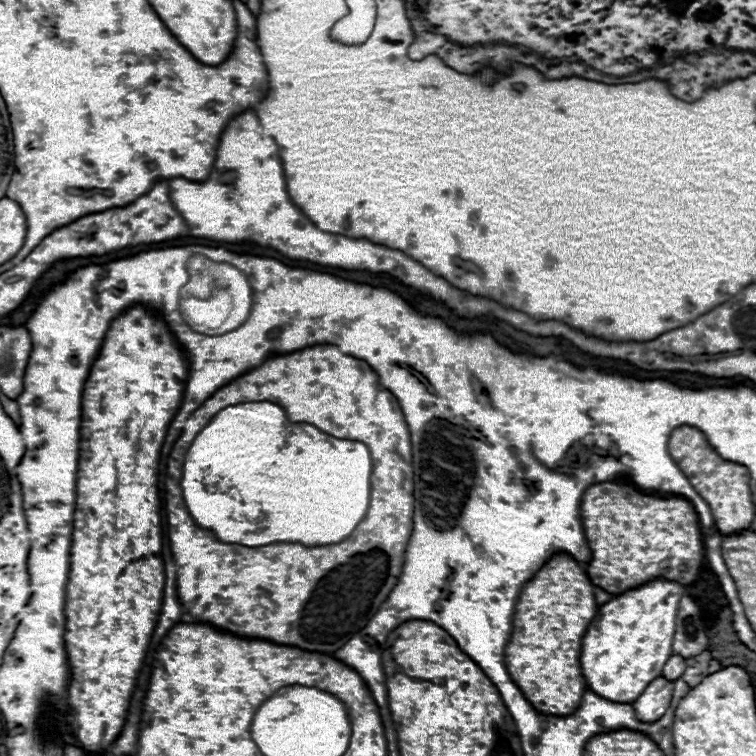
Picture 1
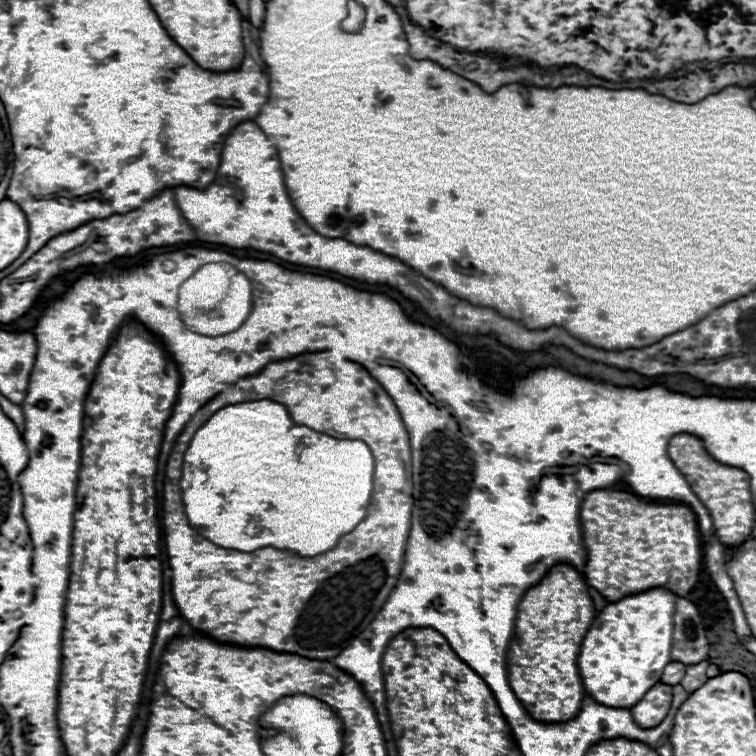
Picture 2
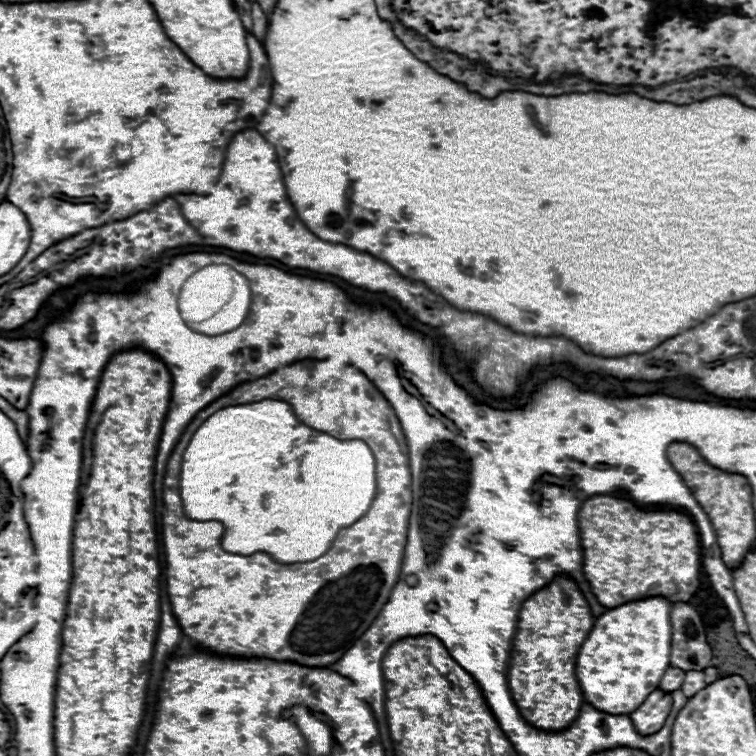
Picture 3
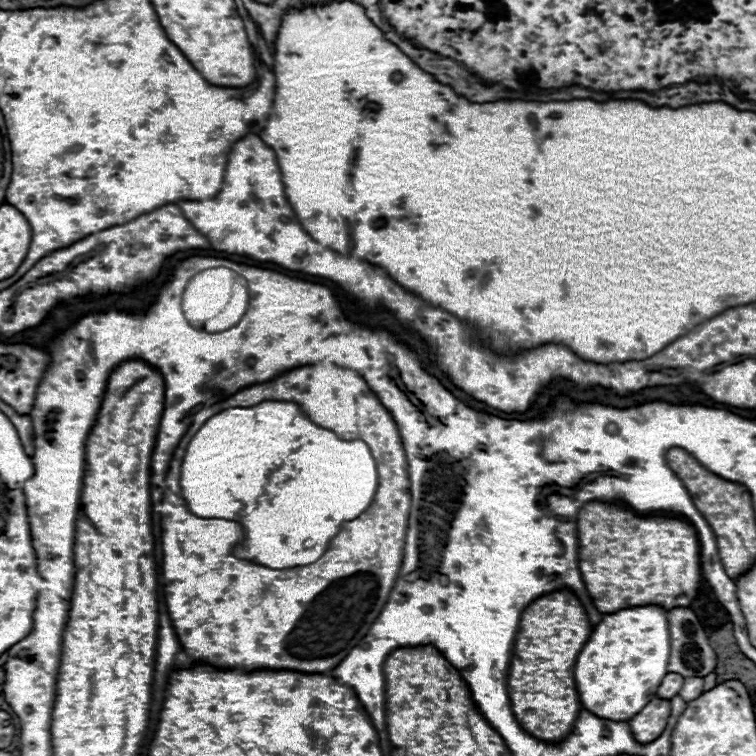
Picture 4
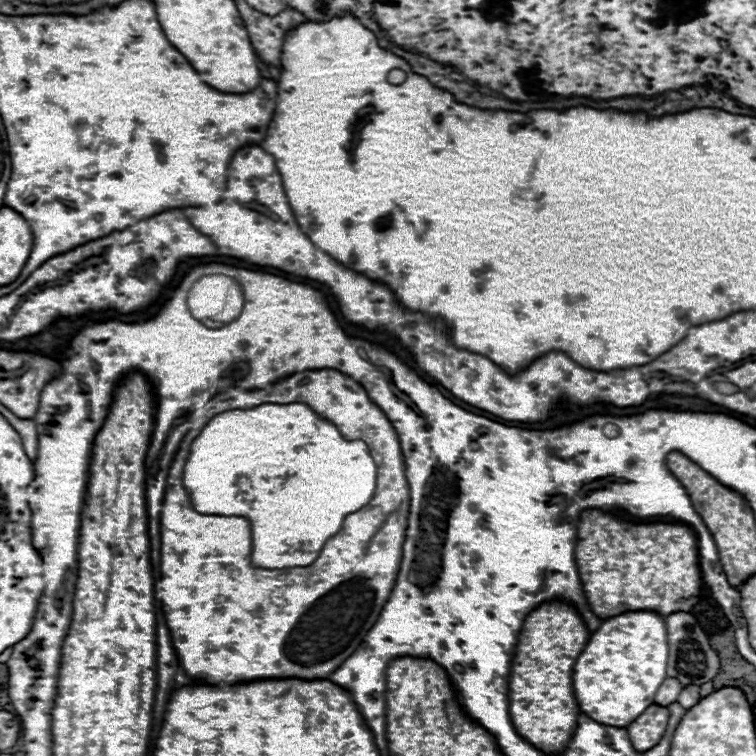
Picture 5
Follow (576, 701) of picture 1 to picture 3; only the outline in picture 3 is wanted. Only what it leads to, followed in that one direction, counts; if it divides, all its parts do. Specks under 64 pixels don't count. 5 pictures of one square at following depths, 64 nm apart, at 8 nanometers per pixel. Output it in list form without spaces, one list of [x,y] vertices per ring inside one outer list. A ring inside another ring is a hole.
[[[556,576],[522,604],[510,654],[510,662],[518,664],[508,664],[508,688],[528,724],[540,730],[564,730],[576,720],[584,702],[574,670],[576,652],[592,630],[592,620],[590,606],[570,576]]]

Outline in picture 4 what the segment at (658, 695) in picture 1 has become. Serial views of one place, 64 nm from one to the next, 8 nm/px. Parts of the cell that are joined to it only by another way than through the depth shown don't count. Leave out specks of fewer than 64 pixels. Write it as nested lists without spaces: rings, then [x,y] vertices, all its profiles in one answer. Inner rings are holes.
[[[654,696],[646,706],[640,716],[634,716],[630,720],[632,734],[638,742],[652,742],[656,740],[662,730],[666,728],[666,720],[670,716],[670,700],[658,700]]]

